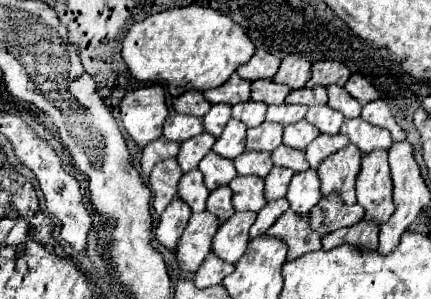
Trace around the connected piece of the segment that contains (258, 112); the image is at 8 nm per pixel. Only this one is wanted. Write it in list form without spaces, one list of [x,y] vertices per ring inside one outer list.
[[[246,100],[232,106],[232,118],[244,122],[248,128],[260,126],[264,122],[264,112],[266,112],[266,104],[254,100]]]

